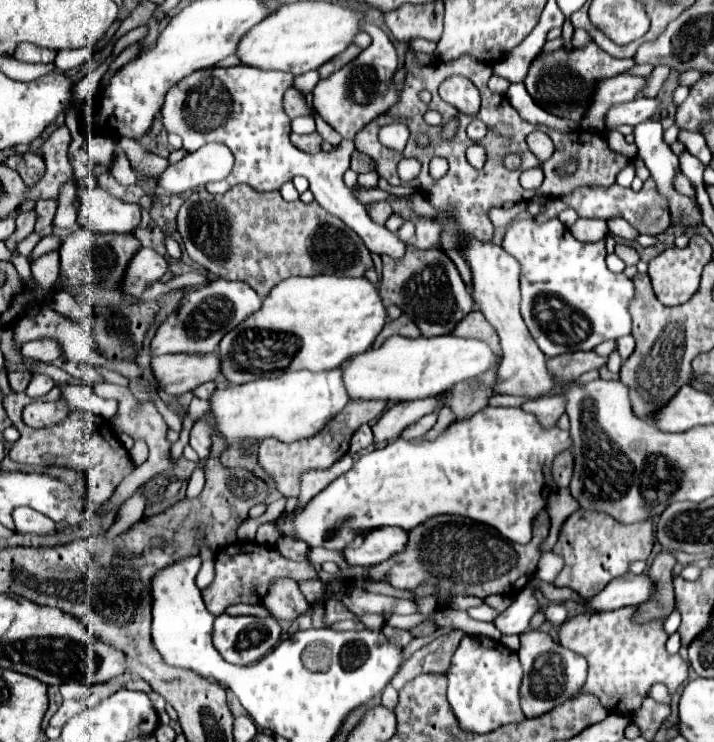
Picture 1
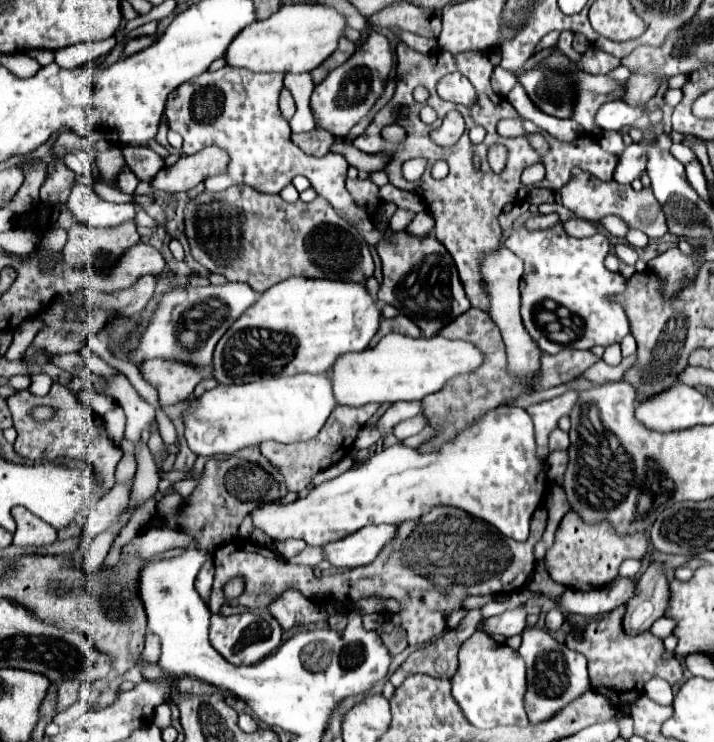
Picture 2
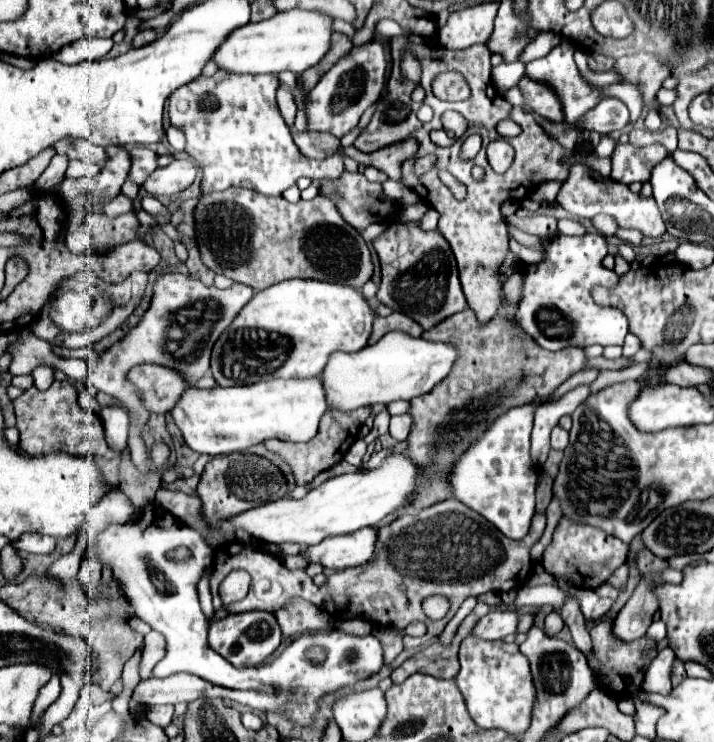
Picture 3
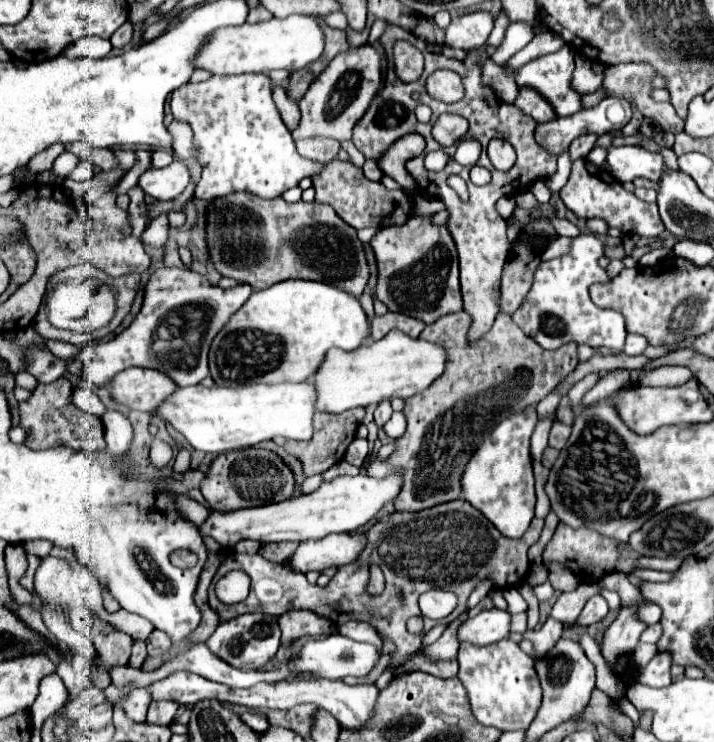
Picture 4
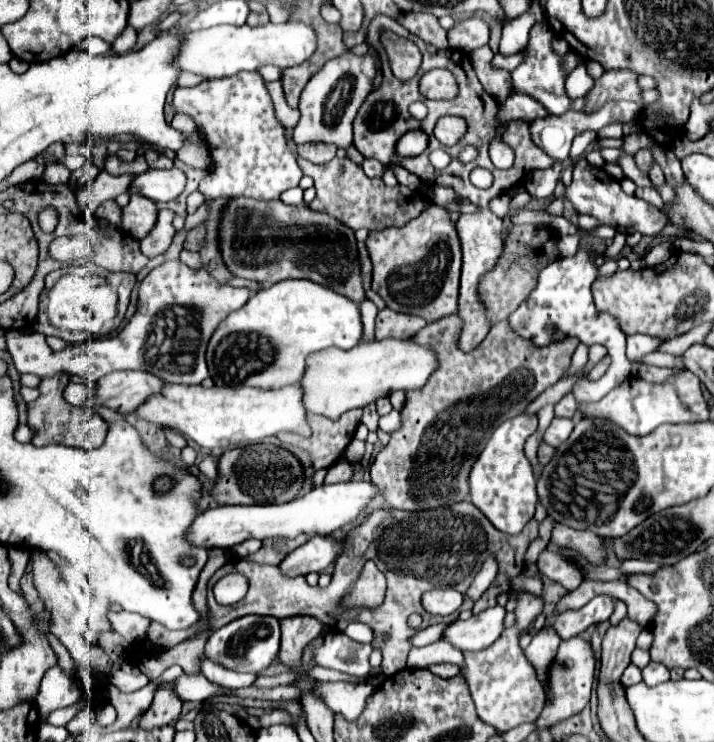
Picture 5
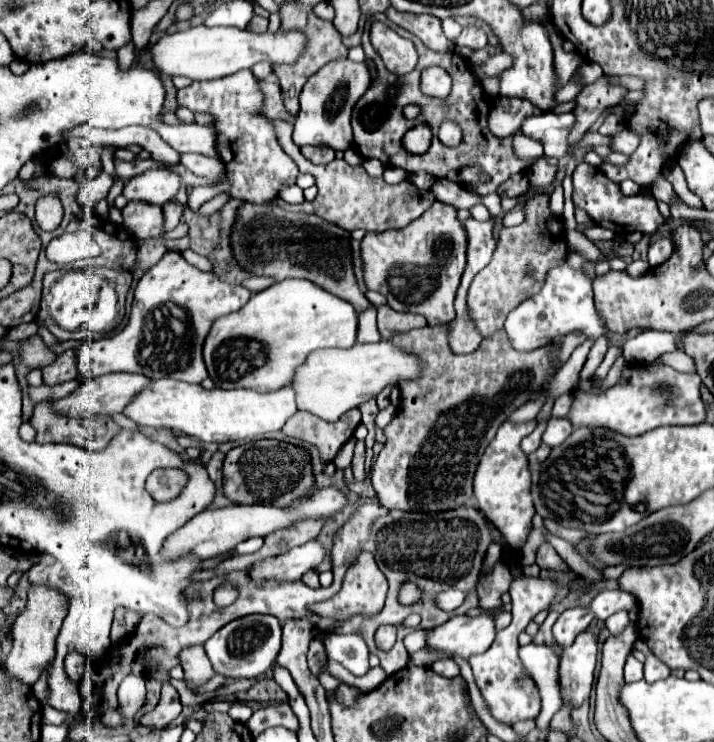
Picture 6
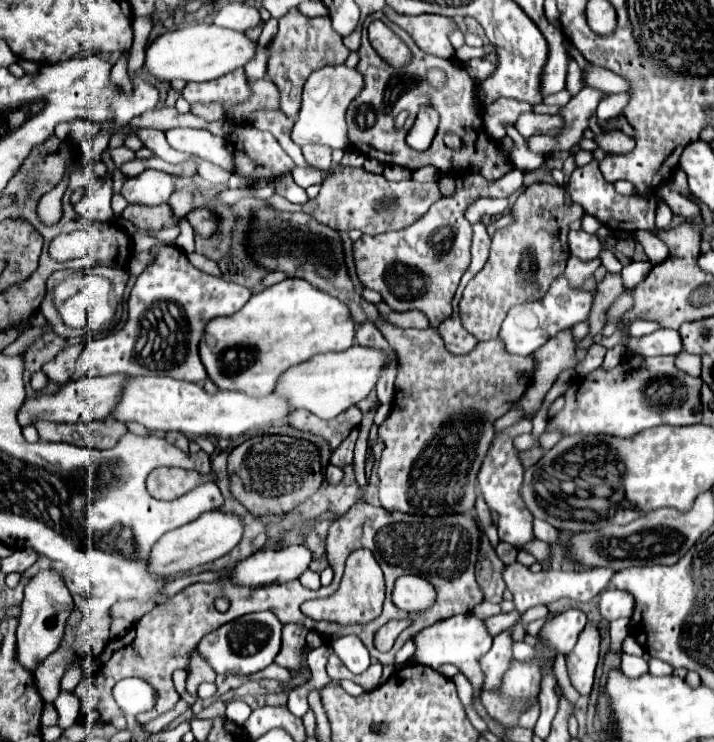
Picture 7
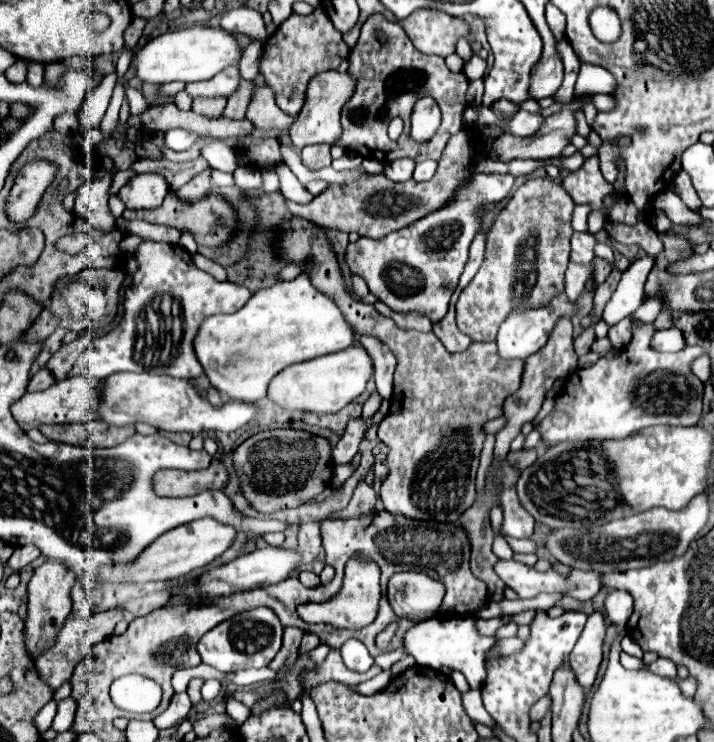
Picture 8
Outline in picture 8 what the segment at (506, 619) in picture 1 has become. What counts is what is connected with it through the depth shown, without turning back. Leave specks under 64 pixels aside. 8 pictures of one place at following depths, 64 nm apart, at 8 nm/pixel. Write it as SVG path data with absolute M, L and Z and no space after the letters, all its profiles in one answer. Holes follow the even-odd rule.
M434 616L412 626L402 638L402 646L406 654L410 654L416 660L416 664L434 670L440 670L442 666L460 670L466 676L470 688L480 688L484 684L486 680L484 654L494 646L494 642L496 642L494 638L486 638L478 634L472 616Z

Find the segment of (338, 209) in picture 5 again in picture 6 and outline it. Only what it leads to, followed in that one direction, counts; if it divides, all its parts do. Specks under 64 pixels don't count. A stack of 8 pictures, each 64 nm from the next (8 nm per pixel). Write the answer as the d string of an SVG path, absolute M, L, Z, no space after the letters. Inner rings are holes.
M272 120L274 132L278 136L278 142L282 148L292 156L300 172L310 172L316 176L316 186L318 186L318 196L312 202L304 202L298 206L298 210L308 212L308 214L318 214L324 216L326 222L338 224L344 230L356 230L362 228L366 232L382 232L390 228L404 228L412 220L420 218L434 202L432 190L418 190L412 182L404 180L400 184L386 184L382 178L370 176L362 166L350 166L344 160L332 160L326 166L316 166L308 162L298 146L292 142L292 124L282 122L282 120Z

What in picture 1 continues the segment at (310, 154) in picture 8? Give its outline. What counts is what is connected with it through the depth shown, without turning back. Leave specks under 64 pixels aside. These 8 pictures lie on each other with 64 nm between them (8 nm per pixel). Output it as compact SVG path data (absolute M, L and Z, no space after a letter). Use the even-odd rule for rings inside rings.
M312 132L312 134L306 134L306 136L300 136L300 134L292 134L290 136L294 146L298 146L302 152L308 152L308 154L316 154L322 150L322 136L318 132Z

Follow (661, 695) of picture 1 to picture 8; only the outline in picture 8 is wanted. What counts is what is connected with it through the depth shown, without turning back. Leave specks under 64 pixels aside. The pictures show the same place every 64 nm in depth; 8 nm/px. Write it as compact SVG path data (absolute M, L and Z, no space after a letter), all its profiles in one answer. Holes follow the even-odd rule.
M658 658L656 662L648 664L646 670L648 670L648 672L654 672L656 676L662 676L662 678L678 680L678 676L676 676L676 664L674 664L672 660L666 660L666 658Z

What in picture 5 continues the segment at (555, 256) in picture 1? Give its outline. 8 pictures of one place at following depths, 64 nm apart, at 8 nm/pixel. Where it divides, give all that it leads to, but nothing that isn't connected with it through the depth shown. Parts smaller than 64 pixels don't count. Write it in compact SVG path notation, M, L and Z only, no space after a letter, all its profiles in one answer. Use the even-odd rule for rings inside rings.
M582 242L576 256L548 264L540 272L536 290L508 318L514 332L522 340L530 340L534 346L548 346L554 340L578 336L580 342L584 342L588 346L602 344L608 348L608 352L612 356L612 364L608 368L608 372L600 380L594 380L594 382L586 377L579 379L572 388L576 402L596 402L596 400L604 398L612 388L622 384L622 380L626 380L626 376L630 376L630 370L632 370L632 364L624 354L626 336L618 328L618 320L610 314L598 312L594 306L590 286L598 278L598 268L590 262L590 256L594 256L592 248L586 242Z

